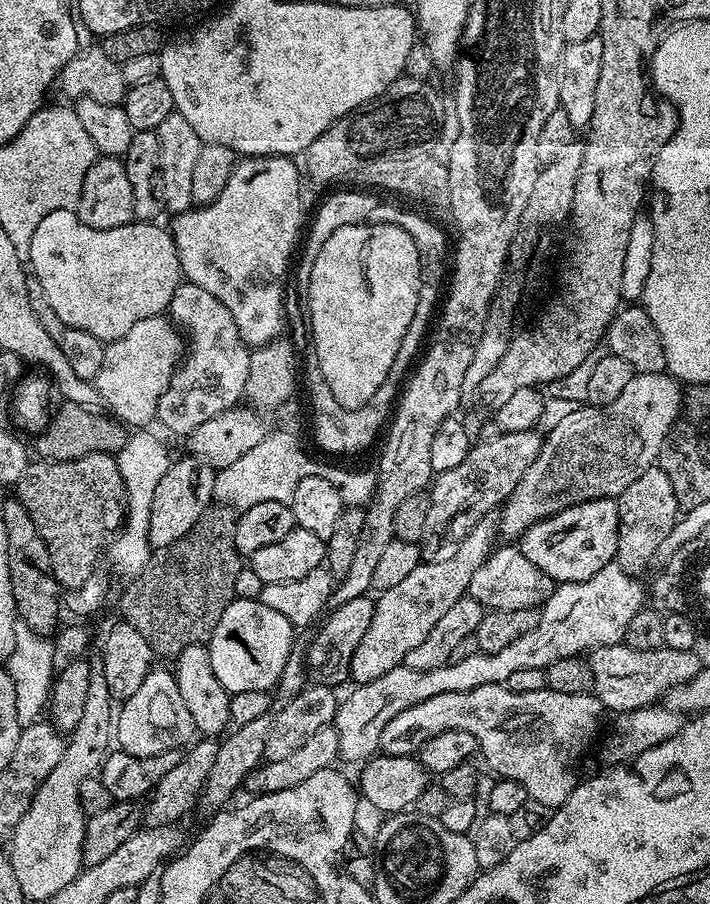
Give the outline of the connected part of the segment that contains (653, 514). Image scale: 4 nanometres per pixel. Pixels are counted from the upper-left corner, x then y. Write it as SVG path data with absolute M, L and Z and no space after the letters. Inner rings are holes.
M659 466L646 470L639 478L634 478L626 490L616 500L618 506L618 546L615 563L625 572L640 574L656 560L658 546L662 546L662 538L674 530L682 510L678 506L678 498L674 498L674 486L670 486L670 478Z

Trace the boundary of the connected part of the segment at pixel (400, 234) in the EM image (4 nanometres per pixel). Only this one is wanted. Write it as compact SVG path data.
M362 223L342 226L326 238L318 258L314 258L314 270L310 270L310 306L306 310L310 321L311 351L318 358L322 378L334 394L334 402L343 408L365 408L378 394L378 386L392 375L392 367L398 358L398 346L410 330L410 322L418 310L420 297L420 255L414 238L393 224Z

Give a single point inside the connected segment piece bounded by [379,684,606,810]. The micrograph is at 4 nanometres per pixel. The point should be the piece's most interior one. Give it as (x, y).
(538, 737)

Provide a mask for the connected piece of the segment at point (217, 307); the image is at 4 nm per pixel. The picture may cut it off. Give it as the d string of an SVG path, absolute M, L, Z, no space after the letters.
M181 282L174 290L174 298L168 303L167 315L173 324L182 329L186 337L186 351L176 369L172 373L166 390L156 403L156 420L168 432L180 438L188 437L191 432L198 430L202 422L214 418L214 414L222 414L226 410L237 407L244 400L246 390L246 374L250 374L250 348L245 344L242 334L238 334L238 326L234 326L234 318L230 310L214 298L214 294L202 290L202 286L194 286Z

